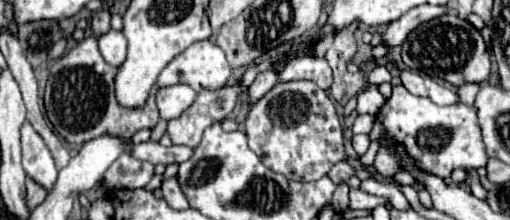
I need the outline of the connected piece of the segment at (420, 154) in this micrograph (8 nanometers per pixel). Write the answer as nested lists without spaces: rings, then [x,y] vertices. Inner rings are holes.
[[[399,85],[393,87],[393,95],[377,113],[377,121],[381,121],[387,139],[401,143],[415,165],[431,175],[445,179],[457,167],[479,169],[487,165],[487,155],[483,151],[483,141],[479,135],[479,125],[475,123],[473,107],[467,107],[463,103],[439,107],[431,99],[417,97],[403,85]]]

